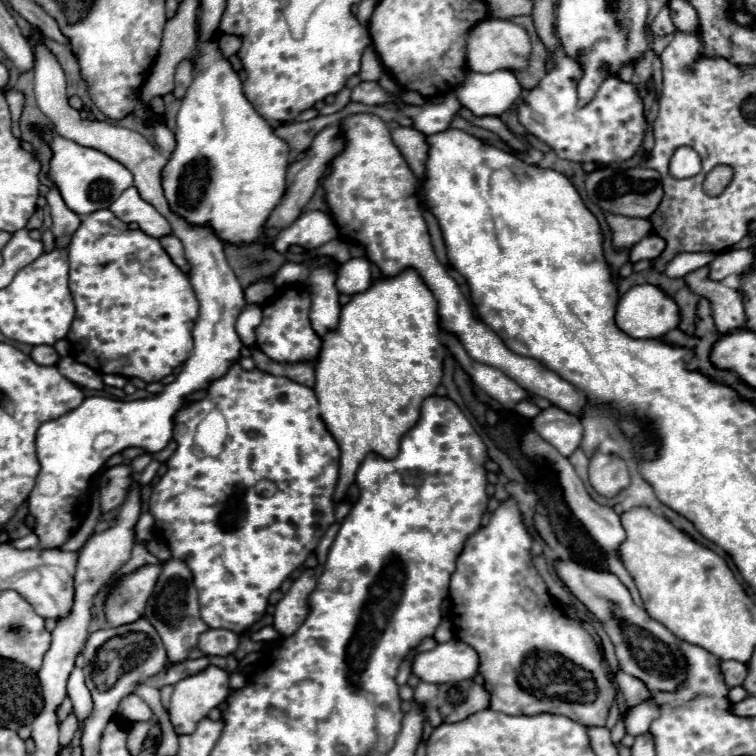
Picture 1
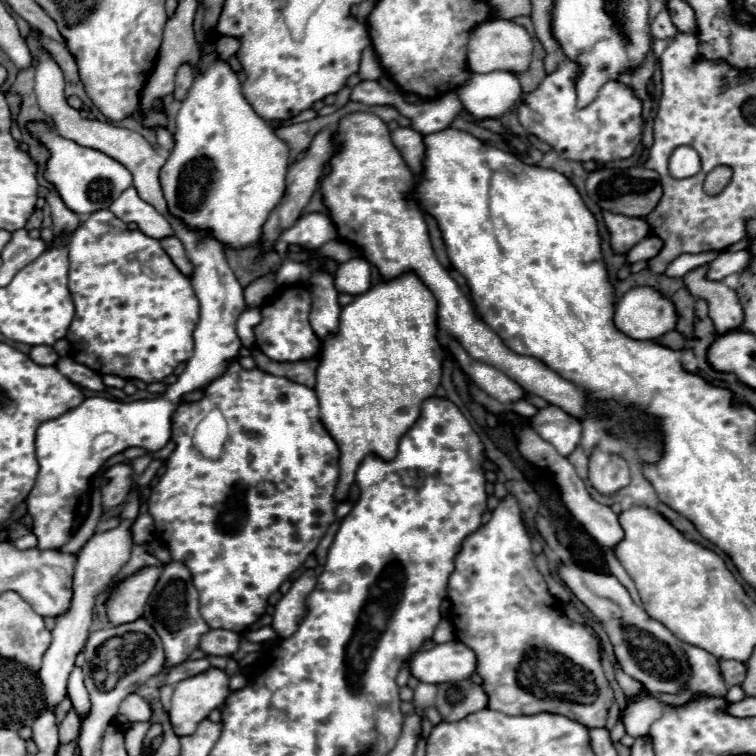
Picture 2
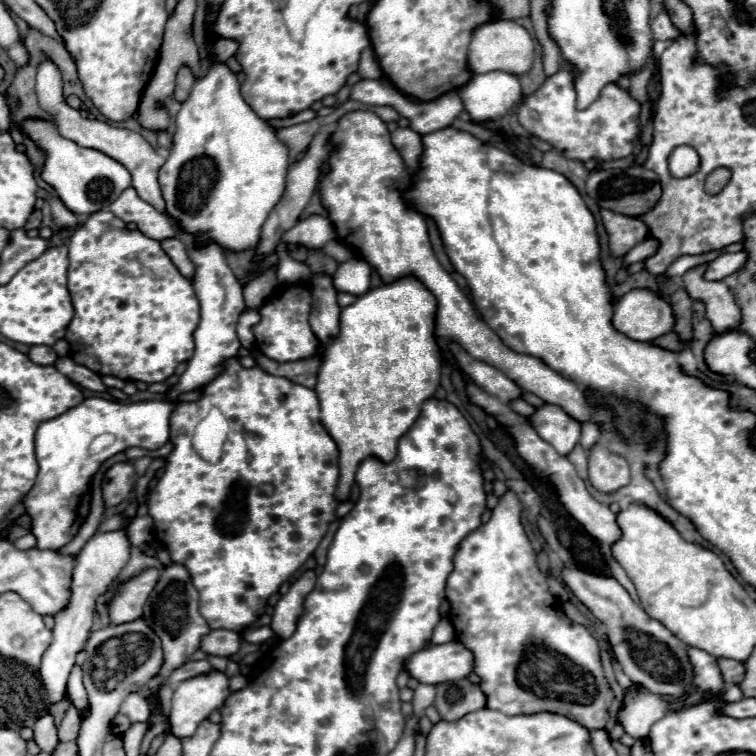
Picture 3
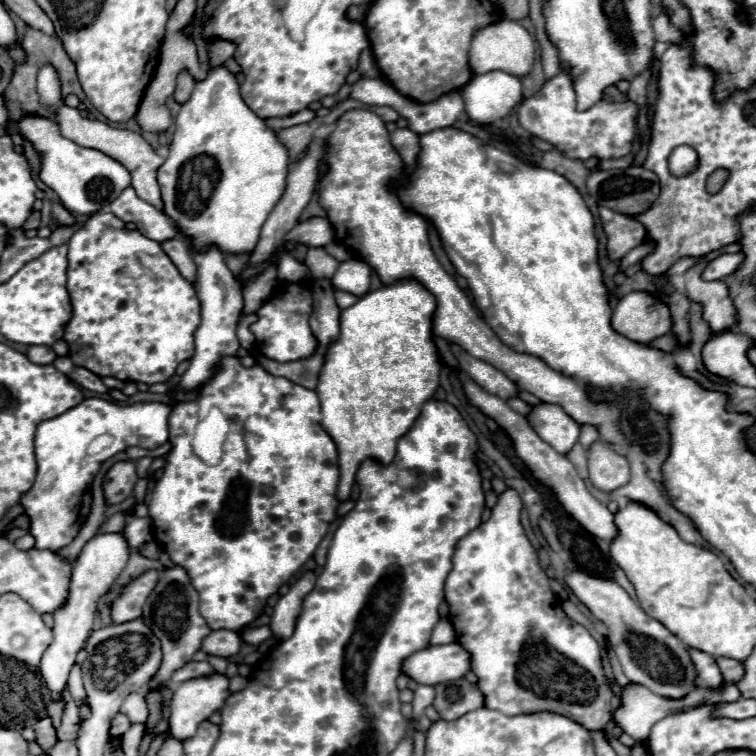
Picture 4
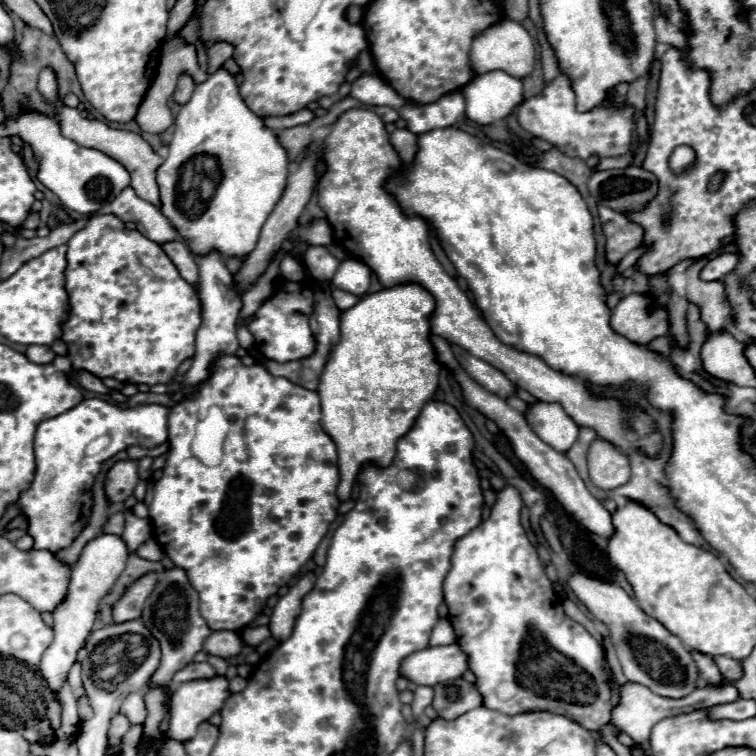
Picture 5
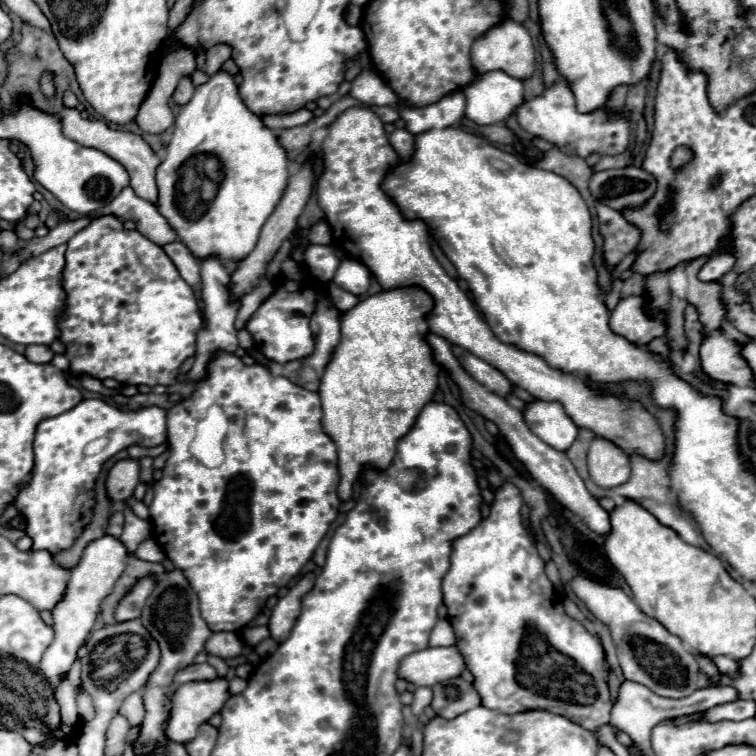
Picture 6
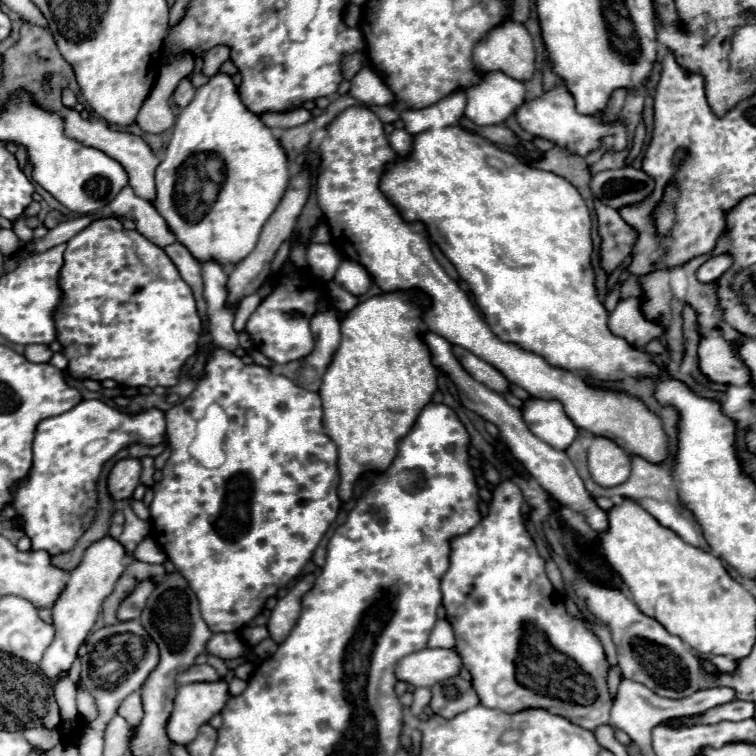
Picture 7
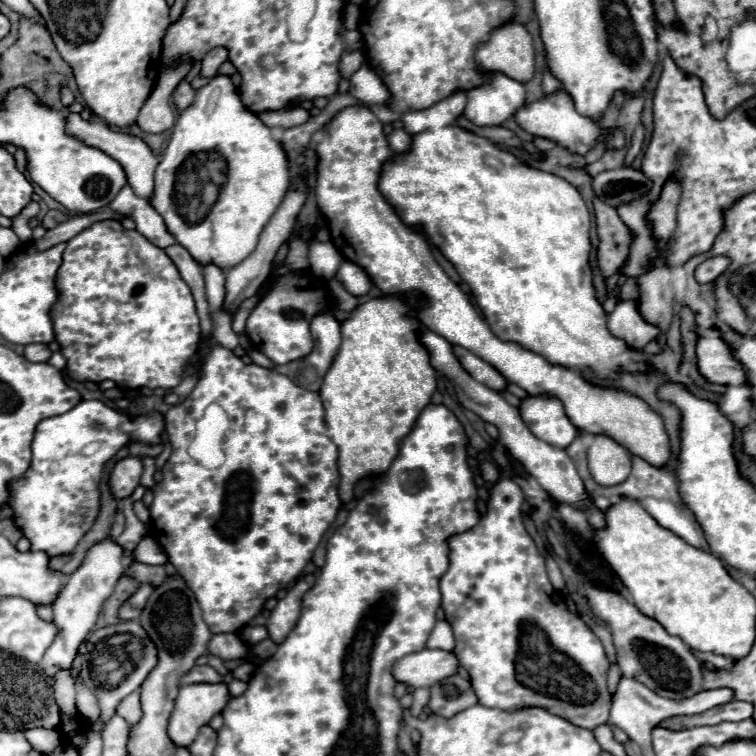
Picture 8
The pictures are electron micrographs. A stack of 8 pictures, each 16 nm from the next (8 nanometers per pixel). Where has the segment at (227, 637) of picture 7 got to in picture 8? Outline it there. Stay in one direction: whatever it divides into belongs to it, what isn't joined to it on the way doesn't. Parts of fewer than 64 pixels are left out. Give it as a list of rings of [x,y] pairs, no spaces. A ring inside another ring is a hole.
[[[214,634],[208,642],[208,652],[222,660],[236,660],[246,656],[246,644],[238,634]]]

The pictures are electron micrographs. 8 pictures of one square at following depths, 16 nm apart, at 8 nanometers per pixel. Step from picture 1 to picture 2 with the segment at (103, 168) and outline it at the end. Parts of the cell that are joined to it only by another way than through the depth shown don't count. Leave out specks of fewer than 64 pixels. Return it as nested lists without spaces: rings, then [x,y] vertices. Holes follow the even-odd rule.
[[[28,124],[28,128],[40,142],[44,142],[44,146],[48,146],[50,160],[44,176],[48,182],[52,182],[52,186],[58,190],[64,204],[72,212],[86,216],[96,210],[108,208],[126,188],[132,186],[132,174],[120,162],[112,160],[104,152],[98,152],[94,148],[84,148],[72,140],[56,136],[56,130],[46,124]]]

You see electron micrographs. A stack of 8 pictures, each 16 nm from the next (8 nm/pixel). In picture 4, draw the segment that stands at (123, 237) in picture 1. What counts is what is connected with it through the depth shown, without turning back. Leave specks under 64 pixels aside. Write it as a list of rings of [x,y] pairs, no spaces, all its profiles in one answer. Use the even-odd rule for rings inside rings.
[[[96,212],[96,214],[90,214],[84,222],[84,226],[80,230],[76,230],[72,234],[72,238],[68,240],[68,292],[70,292],[70,298],[72,298],[72,318],[70,322],[66,324],[66,334],[64,334],[64,340],[68,342],[70,346],[70,358],[76,366],[84,366],[88,370],[92,370],[94,374],[98,376],[114,376],[114,378],[120,378],[120,380],[128,380],[128,382],[144,382],[144,384],[156,384],[156,382],[168,382],[178,364],[182,364],[184,360],[188,360],[192,356],[192,332],[196,332],[196,324],[200,324],[200,302],[196,300],[196,292],[192,288],[192,284],[180,276],[178,268],[172,264],[172,260],[168,260],[166,252],[162,250],[160,242],[156,240],[150,240],[146,238],[144,234],[140,234],[138,230],[128,230],[124,228],[126,224],[116,218],[114,214],[110,212]]]

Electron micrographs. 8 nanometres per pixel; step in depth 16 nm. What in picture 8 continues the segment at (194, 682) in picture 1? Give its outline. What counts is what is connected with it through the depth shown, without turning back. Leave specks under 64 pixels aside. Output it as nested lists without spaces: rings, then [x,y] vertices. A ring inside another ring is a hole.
[[[184,684],[178,688],[174,710],[168,722],[168,736],[176,746],[190,746],[200,730],[212,716],[220,714],[230,700],[228,686],[216,684]]]

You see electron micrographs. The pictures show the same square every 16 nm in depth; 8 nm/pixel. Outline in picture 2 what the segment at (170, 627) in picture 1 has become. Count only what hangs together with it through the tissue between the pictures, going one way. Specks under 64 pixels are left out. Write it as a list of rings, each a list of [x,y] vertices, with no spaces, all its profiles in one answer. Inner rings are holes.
[[[170,560],[168,564],[164,564],[164,566],[162,566],[162,574],[160,574],[160,578],[158,578],[158,582],[156,582],[156,588],[154,588],[152,596],[148,598],[146,612],[144,612],[144,618],[156,628],[158,636],[162,638],[164,650],[166,650],[166,668],[164,668],[164,672],[166,672],[168,668],[172,668],[172,664],[180,664],[180,662],[188,660],[190,652],[192,652],[194,648],[198,648],[200,636],[210,630],[208,624],[204,624],[198,608],[200,608],[200,604],[198,604],[198,592],[196,592],[194,584],[192,584],[190,570],[188,570],[182,562],[176,562],[176,560]]]

